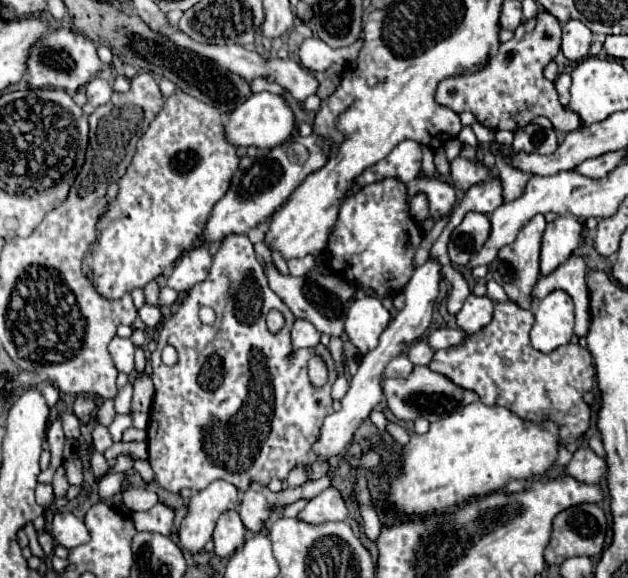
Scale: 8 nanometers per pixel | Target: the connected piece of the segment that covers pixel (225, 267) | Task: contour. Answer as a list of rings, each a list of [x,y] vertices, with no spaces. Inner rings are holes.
[[[230,235],[230,237],[226,237],[226,239],[220,243],[220,249],[218,249],[218,253],[216,253],[214,259],[212,259],[212,269],[210,269],[210,273],[208,273],[208,279],[202,281],[202,283],[198,283],[198,285],[194,285],[194,287],[188,291],[186,301],[182,301],[182,305],[180,305],[180,309],[178,309],[178,313],[176,313],[174,317],[162,321],[158,331],[157,349],[152,353],[152,357],[150,357],[152,369],[154,369],[154,379],[152,379],[152,381],[154,381],[156,393],[154,393],[154,403],[152,403],[150,421],[148,421],[148,461],[150,461],[152,469],[154,469],[156,481],[158,481],[164,489],[168,489],[168,491],[172,491],[172,493],[180,493],[180,491],[186,489],[186,487],[188,487],[188,489],[200,491],[200,489],[206,489],[212,481],[224,479],[224,481],[236,485],[240,491],[246,491],[248,485],[250,485],[252,481],[258,481],[258,483],[262,483],[262,485],[268,485],[272,477],[278,477],[280,481],[284,481],[284,479],[288,477],[288,473],[290,473],[294,467],[298,467],[298,465],[312,467],[312,463],[316,461],[316,453],[312,453],[312,445],[316,443],[316,437],[320,437],[320,425],[322,425],[324,417],[328,417],[328,413],[334,411],[334,409],[332,409],[330,389],[332,389],[332,383],[334,383],[336,377],[338,377],[338,371],[336,371],[336,365],[334,365],[334,361],[332,361],[332,355],[330,355],[328,347],[322,345],[322,353],[318,353],[318,355],[322,355],[322,359],[326,361],[326,365],[328,365],[328,369],[330,369],[330,381],[328,381],[322,389],[312,387],[312,383],[310,383],[306,371],[308,371],[308,359],[314,355],[314,349],[298,349],[298,351],[294,351],[294,355],[292,355],[290,329],[292,329],[294,319],[296,319],[296,317],[294,317],[292,311],[284,305],[284,301],[280,301],[280,297],[268,287],[266,271],[264,271],[262,263],[256,259],[256,253],[254,253],[254,247],[252,247],[250,239],[248,239],[246,235]],[[202,305],[208,305],[208,307],[212,307],[212,309],[216,311],[216,321],[214,321],[212,325],[200,323],[198,311],[200,311]],[[270,309],[280,309],[280,311],[284,313],[284,317],[286,317],[286,325],[284,325],[284,329],[282,329],[278,335],[272,335],[272,333],[268,331],[268,327],[266,327],[266,313],[268,313]],[[164,345],[174,345],[174,347],[178,349],[180,359],[178,359],[178,363],[176,363],[174,367],[166,367],[166,365],[162,363],[162,359],[160,359],[160,351],[164,349]]]

